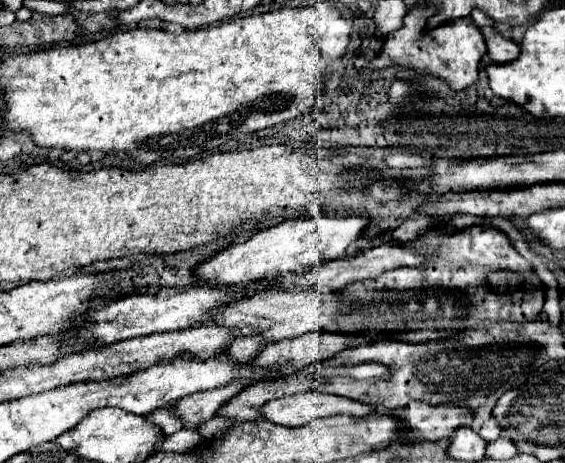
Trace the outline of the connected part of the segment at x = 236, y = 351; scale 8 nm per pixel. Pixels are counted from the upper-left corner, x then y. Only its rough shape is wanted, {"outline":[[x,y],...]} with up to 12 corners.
{"outline":[[260,336],[238,338],[226,350],[234,360],[246,362],[266,342]]}

